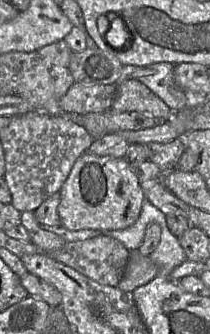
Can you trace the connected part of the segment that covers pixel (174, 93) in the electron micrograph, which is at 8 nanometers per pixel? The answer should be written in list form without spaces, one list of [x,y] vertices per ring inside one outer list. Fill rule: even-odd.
[[[167,62],[148,66],[124,65],[115,86],[126,80],[137,80],[159,97],[172,112],[191,108],[187,106],[187,92],[174,82],[174,67],[175,65]]]

